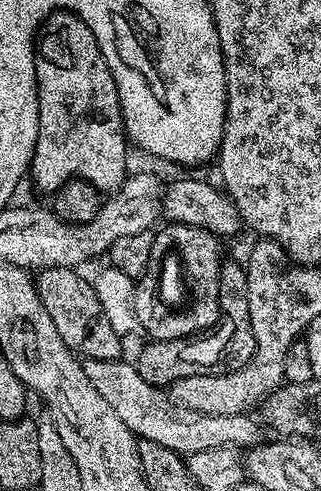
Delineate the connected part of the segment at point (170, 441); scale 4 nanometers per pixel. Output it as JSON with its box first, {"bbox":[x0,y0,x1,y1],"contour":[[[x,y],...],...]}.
{"bbox":[83,358,261,457],"contour":[[[85,358],[83,365],[90,385],[94,385],[98,393],[102,393],[103,399],[110,404],[110,409],[114,409],[114,413],[122,417],[122,425],[126,425],[126,429],[130,429],[133,435],[146,441],[154,441],[158,445],[166,445],[166,449],[182,457],[203,453],[205,449],[222,449],[223,447],[255,449],[261,445],[261,424],[259,422],[256,424],[251,419],[253,417],[251,414],[187,415],[181,413],[165,396],[165,400],[160,396],[163,395],[161,388],[151,387],[146,381],[142,381],[135,366],[131,362],[124,362],[117,359],[98,361]]]}

